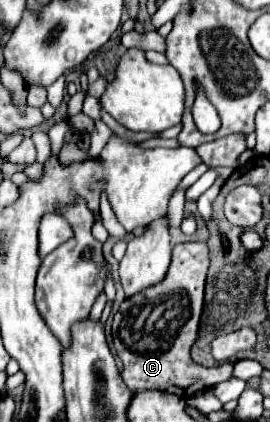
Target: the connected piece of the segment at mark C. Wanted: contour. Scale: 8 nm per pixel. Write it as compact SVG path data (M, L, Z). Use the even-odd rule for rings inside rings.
M180 243L172 251L172 265L168 275L164 277L162 283L130 297L124 299L118 313L114 315L112 323L112 337L114 337L114 347L118 357L124 363L122 369L122 379L132 391L148 391L148 389L158 389L158 391L168 391L168 389L208 389L214 387L220 381L226 381L232 377L234 363L224 363L218 367L202 367L192 361L190 349L194 341L198 339L198 323L202 317L202 307L204 307L204 285L206 285L206 271L208 271L210 259L208 259L208 245L206 243Z

